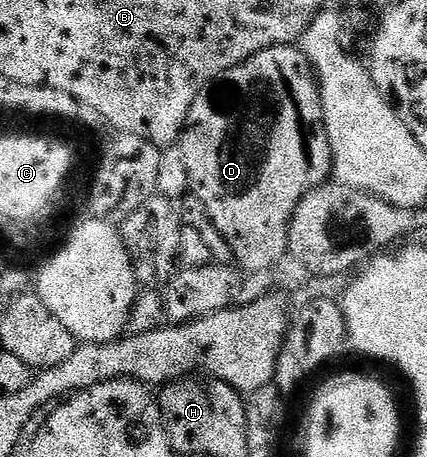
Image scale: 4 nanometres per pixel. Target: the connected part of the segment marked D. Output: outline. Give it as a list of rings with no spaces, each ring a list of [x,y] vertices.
[[[300,45],[272,46],[255,56],[251,56],[243,64],[231,68],[222,78],[217,78],[199,96],[195,96],[195,104],[191,104],[191,112],[185,121],[185,129],[182,130],[179,139],[179,147],[183,152],[183,160],[186,161],[187,176],[189,177],[189,190],[206,206],[206,212],[213,221],[215,228],[222,233],[223,239],[231,246],[234,252],[236,265],[242,271],[269,270],[281,257],[289,254],[288,234],[292,216],[299,202],[313,189],[330,181],[333,173],[333,157],[331,156],[331,144],[325,131],[323,118],[323,104],[321,103],[321,89],[317,87],[317,75],[309,58]]]

